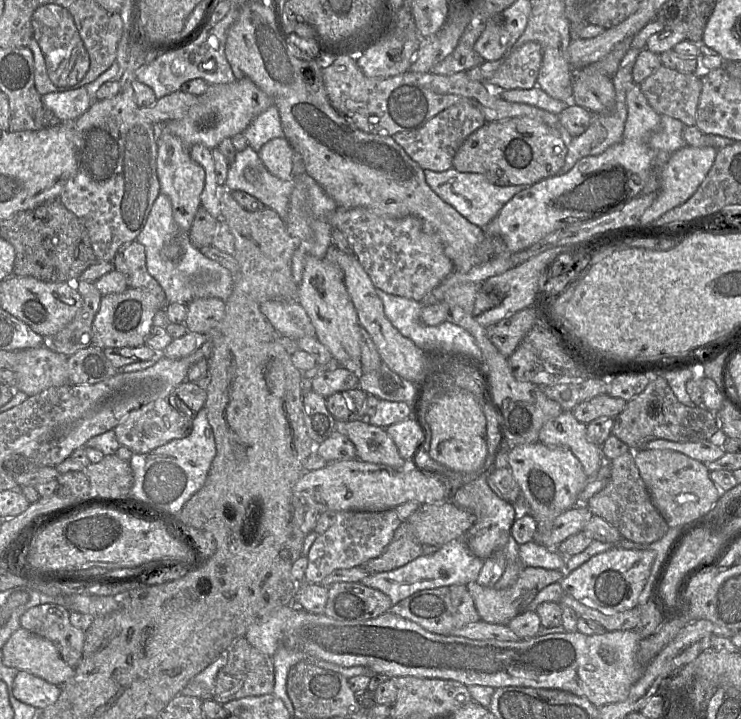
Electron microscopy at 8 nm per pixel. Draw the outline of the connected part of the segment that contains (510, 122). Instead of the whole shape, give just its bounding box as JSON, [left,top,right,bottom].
[453,117,568,186]

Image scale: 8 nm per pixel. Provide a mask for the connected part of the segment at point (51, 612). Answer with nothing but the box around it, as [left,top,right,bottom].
[20,604,85,668]

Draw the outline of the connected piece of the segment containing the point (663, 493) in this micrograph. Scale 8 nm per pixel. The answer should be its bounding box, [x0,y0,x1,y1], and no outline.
[634,448,722,527]

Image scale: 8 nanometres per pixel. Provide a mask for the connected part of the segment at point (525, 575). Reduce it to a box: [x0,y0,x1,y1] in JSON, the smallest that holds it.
[467,566,566,624]

